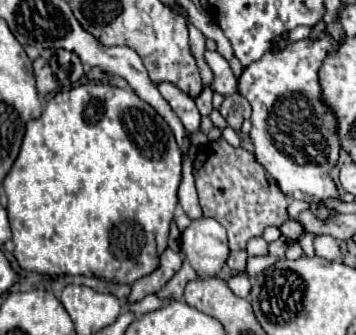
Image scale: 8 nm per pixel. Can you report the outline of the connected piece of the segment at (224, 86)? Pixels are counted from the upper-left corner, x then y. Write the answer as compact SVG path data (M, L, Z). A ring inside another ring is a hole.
M205 51L205 61L213 71L213 81L211 81L211 91L221 93L223 97L229 97L237 91L237 77L233 75L229 63L225 57L221 57L217 51Z

